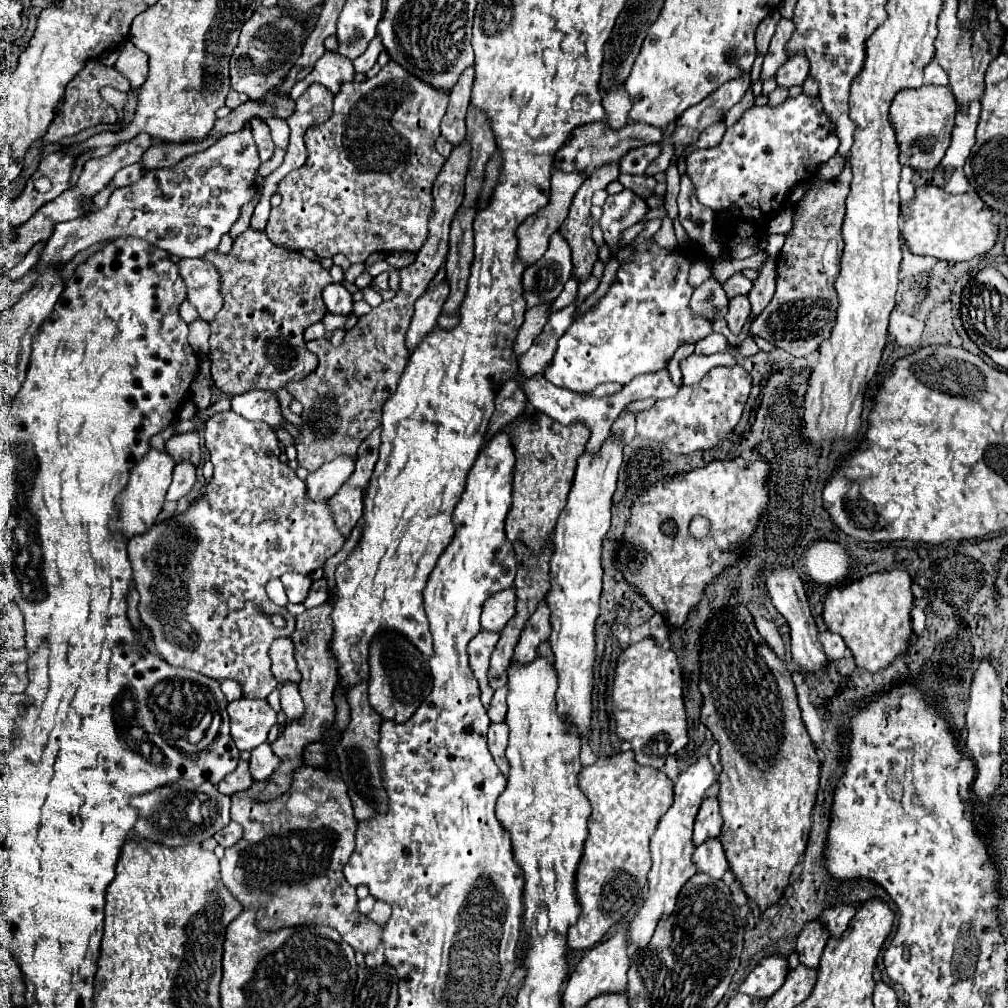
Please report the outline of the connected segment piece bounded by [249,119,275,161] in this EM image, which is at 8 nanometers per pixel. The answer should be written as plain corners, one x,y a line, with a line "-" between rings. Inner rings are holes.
251,119
249,125
251,125
251,133
253,133
253,137
255,137
259,155
261,155
263,161
267,161
267,159
273,155
273,149
275,149
273,139
271,139
271,131
269,131
267,123
261,121
261,119

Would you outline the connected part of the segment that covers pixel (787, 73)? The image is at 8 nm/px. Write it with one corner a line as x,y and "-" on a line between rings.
793,55
787,59
787,63
777,71
775,79
779,87
793,87
793,85
803,85
803,81
809,75
809,61
805,59
805,55

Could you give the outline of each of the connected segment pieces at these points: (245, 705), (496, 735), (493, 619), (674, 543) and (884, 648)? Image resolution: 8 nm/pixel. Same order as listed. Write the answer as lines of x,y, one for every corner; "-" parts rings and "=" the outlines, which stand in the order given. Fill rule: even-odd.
241,697
227,705
231,717
231,737
237,749
255,749
267,741
267,733
277,725
277,713
265,699
=
503,721
503,723
491,723
491,727
489,727
489,751
491,751
491,755
493,755
493,759
495,759
495,763
497,763
497,767
501,769
501,773
503,775
507,775
509,773
509,761
507,761
507,757
505,757
505,749
507,749
507,723
=
513,587
491,595
483,605
481,629
501,631
507,625
507,621
515,615
515,603
517,603
517,595
=
737,457
675,475
669,483
659,481
635,499
617,551
617,567
647,597
649,605
665,615
669,625
681,627
703,599
707,585
731,565
729,555
743,555
743,539
755,533
769,501
767,477
769,465
763,459
745,461
-
695,515
711,517
713,533
707,539
697,541
689,535
687,527
=
885,571
873,573
839,589
831,589
823,601
823,619
829,631
839,633
847,647
853,651
855,663
861,669
877,673
887,669
897,657
909,651
913,635
911,627
911,575
907,571

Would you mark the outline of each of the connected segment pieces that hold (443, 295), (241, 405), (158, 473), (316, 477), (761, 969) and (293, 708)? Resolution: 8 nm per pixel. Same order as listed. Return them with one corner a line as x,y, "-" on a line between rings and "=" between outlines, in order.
443,281
437,289
421,295
415,301
415,313
413,313
413,319
405,337
405,345
409,353
413,353
415,347
419,347
419,341
427,337
427,331
437,329
437,317
441,315
441,307
447,299
447,293
449,293
449,285
447,281
=
247,391
231,399
231,409
249,421
263,421
273,429
285,429
285,417
279,407
277,393
271,391
=
149,449
149,453
143,459
139,459
137,465
131,469
129,485
117,497
117,507
121,511
119,521
111,525
113,529
123,531
125,539
129,539
133,535
139,535
139,533
145,533
157,521
157,515
159,515
159,511
165,503
167,489
171,485
171,475
173,475
175,465
177,463
171,461
171,453
167,453
165,449
=
339,455
329,463
323,463
319,471
313,471
305,483
307,483
307,495
313,501
329,499
339,491
339,487
351,477
355,471
355,459
=
769,955
747,975
745,983
741,985
741,993
767,999
783,985
787,971
789,967
785,955
=
285,683
279,687
281,689
281,709
289,719
299,717
303,713
303,699
299,695
299,689
295,683

